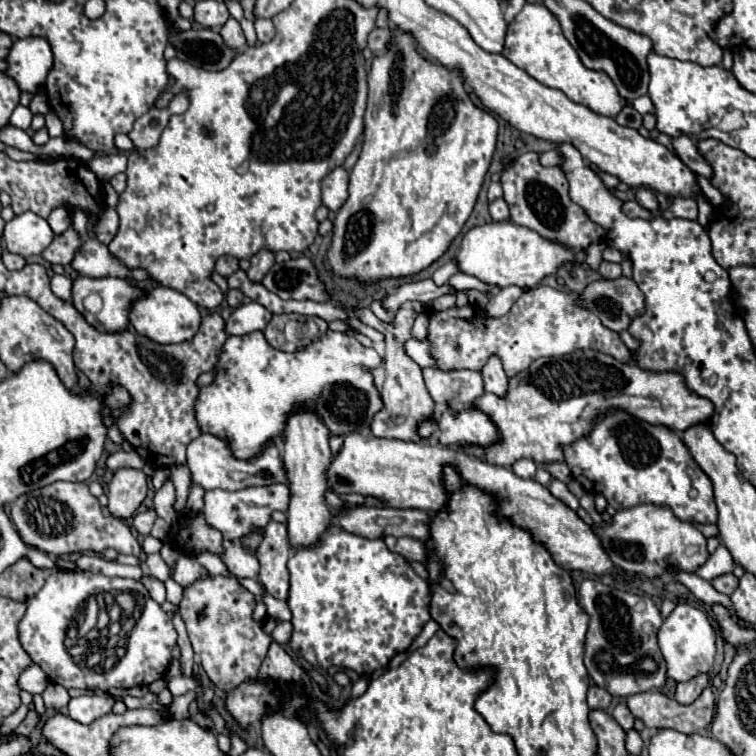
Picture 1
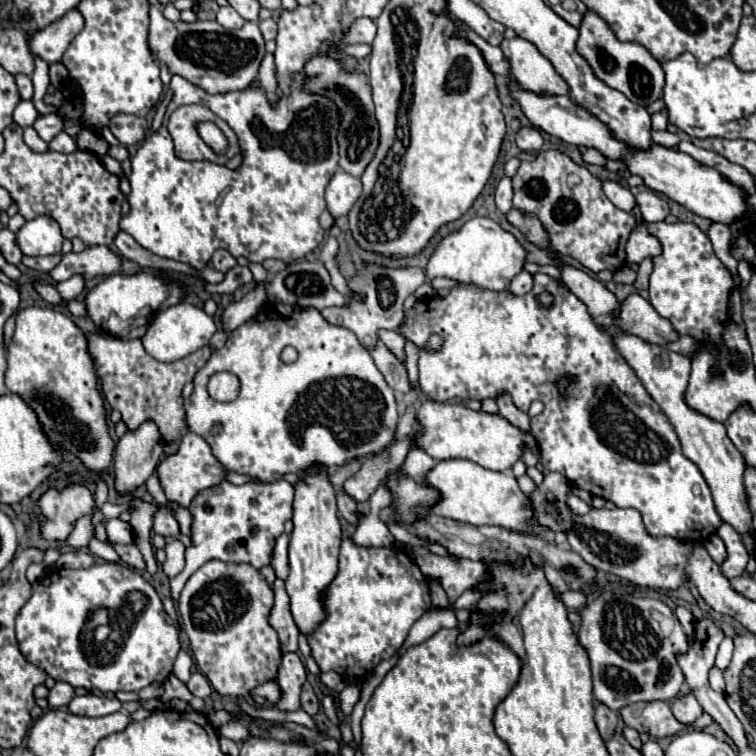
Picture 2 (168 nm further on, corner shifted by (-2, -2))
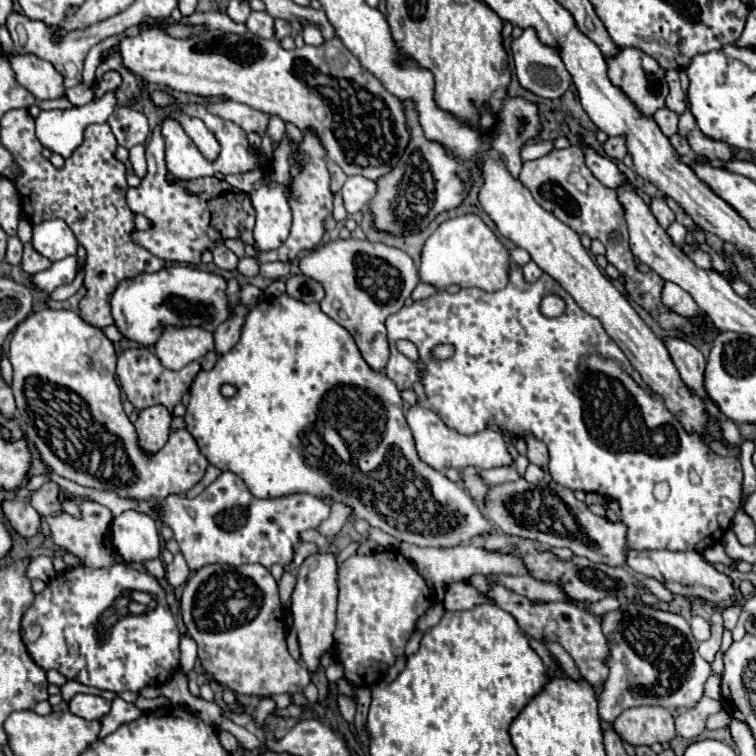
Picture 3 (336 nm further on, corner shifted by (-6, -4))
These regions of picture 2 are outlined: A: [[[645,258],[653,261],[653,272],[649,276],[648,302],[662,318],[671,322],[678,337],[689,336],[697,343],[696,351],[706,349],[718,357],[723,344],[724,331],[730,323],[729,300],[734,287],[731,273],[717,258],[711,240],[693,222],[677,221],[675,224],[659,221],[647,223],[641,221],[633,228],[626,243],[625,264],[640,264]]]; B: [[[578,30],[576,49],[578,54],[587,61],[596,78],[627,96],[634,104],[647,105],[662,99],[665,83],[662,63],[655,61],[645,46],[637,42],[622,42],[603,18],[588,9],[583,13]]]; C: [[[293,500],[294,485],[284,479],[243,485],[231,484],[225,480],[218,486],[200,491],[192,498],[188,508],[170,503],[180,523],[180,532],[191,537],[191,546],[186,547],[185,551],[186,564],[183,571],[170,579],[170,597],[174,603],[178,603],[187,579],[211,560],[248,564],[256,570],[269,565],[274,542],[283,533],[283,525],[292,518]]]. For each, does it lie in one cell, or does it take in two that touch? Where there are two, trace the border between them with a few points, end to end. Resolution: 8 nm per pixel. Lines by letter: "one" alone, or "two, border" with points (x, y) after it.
A: two, border (641, 221), (658, 240), (660, 245), (661, 251), (651, 258)
B: one
C: two, border (188, 508), (192, 516), (190, 535)

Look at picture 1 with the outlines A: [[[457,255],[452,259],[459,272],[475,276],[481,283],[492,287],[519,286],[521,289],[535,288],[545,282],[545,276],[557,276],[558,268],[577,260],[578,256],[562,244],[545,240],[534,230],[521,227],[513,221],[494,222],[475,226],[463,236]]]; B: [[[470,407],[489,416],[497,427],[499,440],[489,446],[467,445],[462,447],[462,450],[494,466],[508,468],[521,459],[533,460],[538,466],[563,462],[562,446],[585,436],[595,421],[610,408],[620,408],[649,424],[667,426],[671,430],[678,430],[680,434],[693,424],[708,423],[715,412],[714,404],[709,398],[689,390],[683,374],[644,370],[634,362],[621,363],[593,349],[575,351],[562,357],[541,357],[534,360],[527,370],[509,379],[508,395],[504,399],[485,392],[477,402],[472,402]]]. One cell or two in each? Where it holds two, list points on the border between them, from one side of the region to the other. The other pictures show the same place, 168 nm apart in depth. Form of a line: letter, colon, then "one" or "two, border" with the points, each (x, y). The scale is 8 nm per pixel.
A: one
B: one

